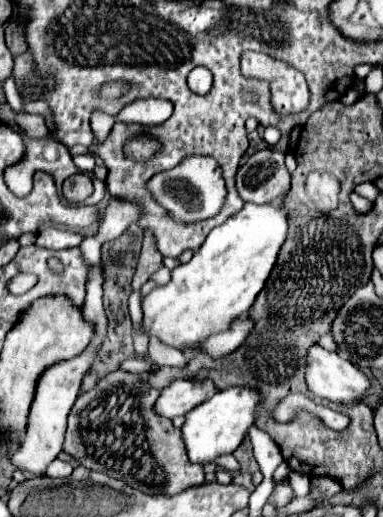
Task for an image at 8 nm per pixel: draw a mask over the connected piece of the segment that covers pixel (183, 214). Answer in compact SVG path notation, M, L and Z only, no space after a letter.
M189 156L172 170L154 174L146 182L146 188L150 190L152 198L164 208L164 212L180 224L194 224L200 220L214 218L222 210L226 200L226 184L222 178L222 168L210 156Z

